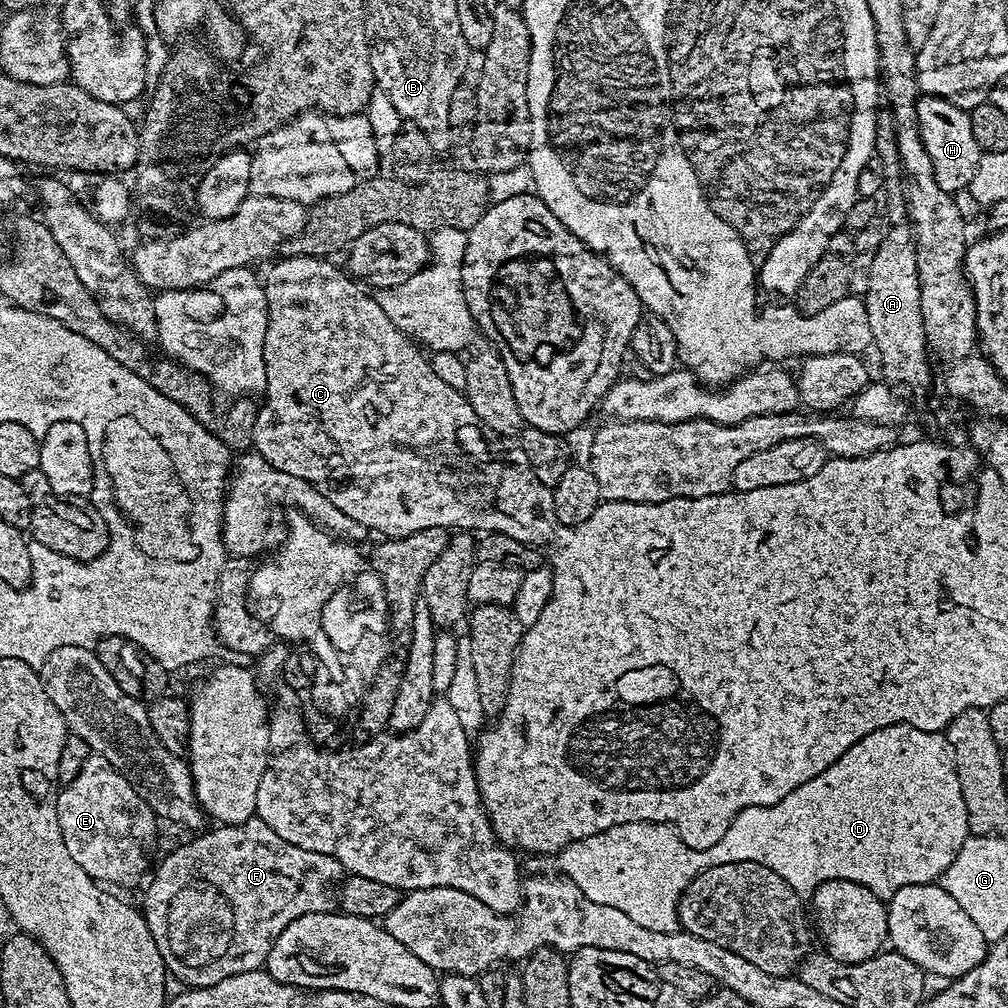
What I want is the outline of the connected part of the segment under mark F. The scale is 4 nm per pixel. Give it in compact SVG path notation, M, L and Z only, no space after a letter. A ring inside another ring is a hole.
M259 818L247 820L244 824L234 824L231 826L216 826L213 832L209 830L201 831L193 838L189 844L184 844L181 848L176 848L164 861L160 864L160 869L156 872L156 877L152 880L152 885L148 888L148 893L144 896L144 904L142 903L142 911L144 917L148 919L150 926L150 934L154 934L154 942L158 942L160 953L164 955L164 967L169 973L176 971L178 968L194 968L200 976L204 976L206 982L194 982L194 988L205 988L206 986L214 986L214 982L222 982L222 978L230 978L234 974L242 974L246 972L246 966L242 964L224 964L220 968L220 956L216 956L210 962L204 964L194 964L188 960L196 960L196 958L182 958L176 950L176 934L178 932L188 932L188 934L196 934L196 924L188 926L186 920L186 928L178 930L174 924L170 926L170 910L172 910L172 902L174 898L186 890L186 888L196 888L196 892L202 892L204 888L204 896L210 896L212 892L216 894L216 900L226 908L230 918L244 918L246 910L254 908L258 910L258 914L264 918L262 924L262 952L265 954L254 954L254 967L257 970L265 967L265 960L270 954L271 947L274 946L275 939L282 933L290 922L301 918L303 915L312 914L314 912L330 912L334 908L334 885L341 879L342 869L340 863L334 858L330 858L326 854L314 854L314 850L302 850L302 846L294 846L290 842L286 842L286 838L278 838L278 834L274 834L274 830L270 830L270 826L266 826L266 822L262 822Z

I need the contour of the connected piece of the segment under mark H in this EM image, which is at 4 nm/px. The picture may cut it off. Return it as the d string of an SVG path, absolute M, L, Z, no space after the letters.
M921 95L916 101L916 121L922 146L930 156L930 166L934 168L938 186L953 194L963 193L970 178L974 178L974 170L978 170L978 158L981 154L974 133L970 130L968 112L937 96Z

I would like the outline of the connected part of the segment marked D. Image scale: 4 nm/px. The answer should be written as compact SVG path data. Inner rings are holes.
M895 724L886 726L882 730L874 730L874 734L866 734L866 738L854 742L854 746L850 746L850 750L846 750L846 754L842 754L842 758L838 758L838 762L834 762L834 766L826 766L826 770L822 770L822 774L818 774L818 778L810 778L810 782L800 784L793 792L786 794L786 798L782 798L782 802L778 802L774 806L750 806L746 810L742 810L734 818L734 822L730 822L726 834L722 834L718 843L706 850L686 846L680 833L671 824L626 822L566 846L558 853L558 860L560 860L559 871L568 879L573 880L578 886L578 890L582 890L582 894L586 894L586 898L590 898L602 906L614 906L614 910L622 910L622 914L634 918L634 922L646 926L646 930L674 932L680 928L680 896L686 891L694 877L710 866L718 866L726 862L746 862L747 860L758 862L762 866L770 866L774 870L774 874L781 876L801 898L811 897L813 892L818 890L818 886L824 882L830 882L831 879L848 879L850 882L868 887L876 896L890 898L895 892L902 890L902 886L930 884L939 881L944 871L954 862L969 835L966 802L962 798L962 786L958 782L958 774L952 761L952 750L948 746L947 735L944 732L918 730L909 724Z

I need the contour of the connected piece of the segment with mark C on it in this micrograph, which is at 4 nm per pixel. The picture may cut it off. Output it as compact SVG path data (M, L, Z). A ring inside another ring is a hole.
M289 256L277 259L277 264L268 272L268 280L263 281L266 302L268 303L268 325L266 326L266 342L264 343L264 404L256 409L256 421L252 431L252 448L274 470L282 470L286 474L294 474L296 478L309 480L318 491L338 510L342 510L352 519L353 525L373 528L384 538L409 536L418 534L418 530L431 528L447 528L449 530L471 530L476 534L501 532L518 542L529 546L551 545L556 539L562 525L558 522L558 514L554 514L554 498L552 489L546 487L534 474L530 462L526 459L526 450L522 450L519 439L502 436L497 437L480 423L478 414L470 406L468 397L459 387L456 388L448 380L443 380L432 369L432 364L423 356L421 345L406 335L390 317L386 310L378 306L375 295L371 291L363 292L361 285L343 267L335 268L331 259L323 256ZM500 443L500 468L488 468L492 464L492 447Z

